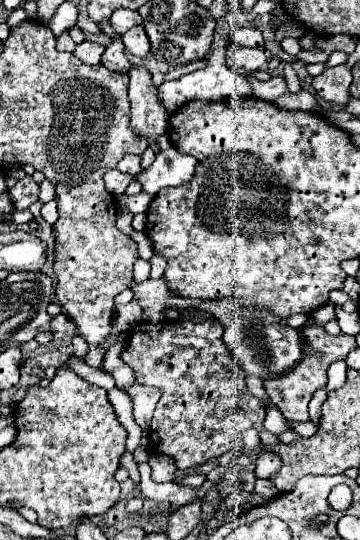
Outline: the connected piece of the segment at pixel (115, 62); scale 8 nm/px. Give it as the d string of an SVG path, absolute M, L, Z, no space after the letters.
M114 38L114 42L110 46L106 46L106 52L102 56L102 64L114 72L128 72L132 68L132 62L126 58L124 44L120 38Z

